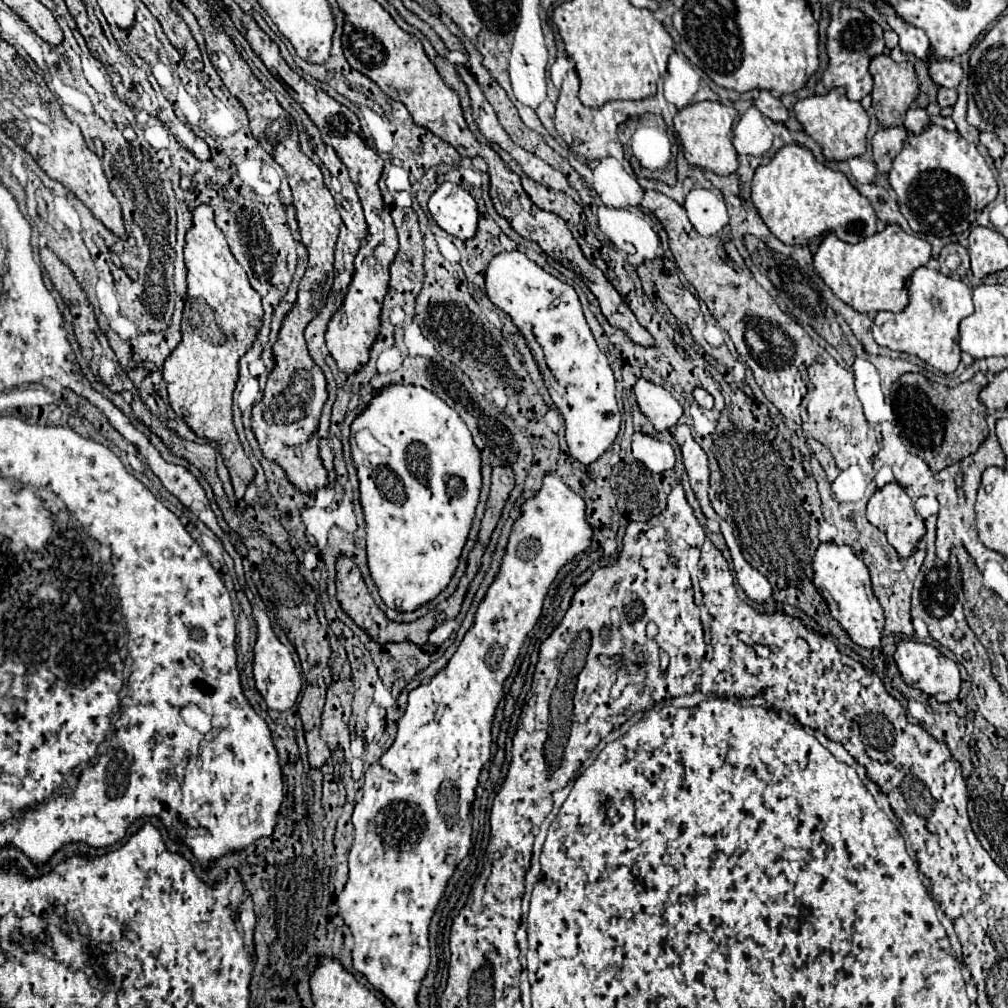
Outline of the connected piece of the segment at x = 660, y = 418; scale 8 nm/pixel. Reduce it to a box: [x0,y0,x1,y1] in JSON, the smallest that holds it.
[635,377,683,431]

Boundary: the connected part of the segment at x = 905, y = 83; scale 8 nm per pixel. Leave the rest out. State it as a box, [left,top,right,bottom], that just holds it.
[869,55,919,127]

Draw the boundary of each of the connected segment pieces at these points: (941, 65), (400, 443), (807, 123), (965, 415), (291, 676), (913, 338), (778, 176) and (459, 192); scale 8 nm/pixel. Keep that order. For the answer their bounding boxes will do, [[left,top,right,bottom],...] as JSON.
[[929,59,963,89],[351,383,481,611],[795,89,869,161],[891,373,987,471],[253,617,301,711],[873,267,971,375],[751,145,877,247],[427,181,479,239]]

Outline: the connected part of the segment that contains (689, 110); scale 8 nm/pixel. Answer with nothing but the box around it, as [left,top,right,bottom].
[673,101,737,175]

